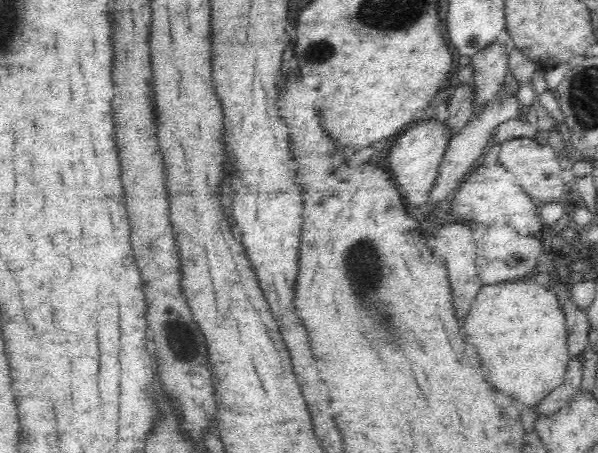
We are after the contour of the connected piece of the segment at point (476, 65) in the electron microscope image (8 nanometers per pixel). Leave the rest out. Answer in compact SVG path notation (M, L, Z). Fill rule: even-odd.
M497 40L471 56L474 77L472 114L477 113L489 100L499 94L498 90L504 83L504 76L509 72L508 56L506 46Z

